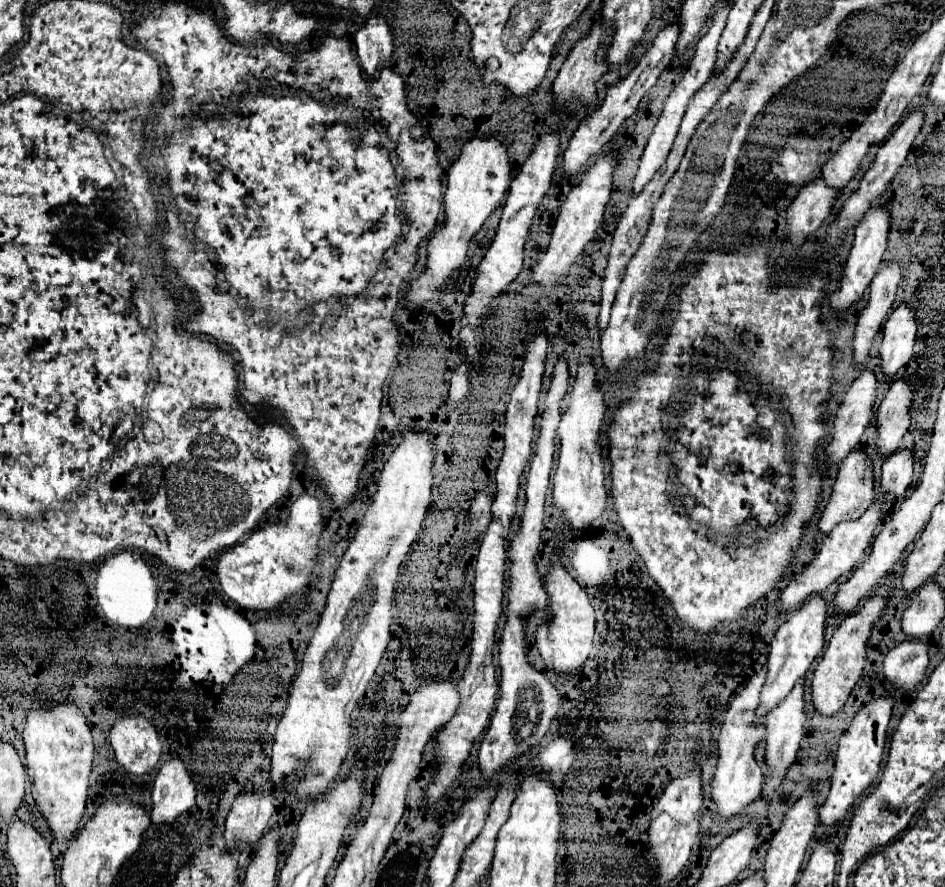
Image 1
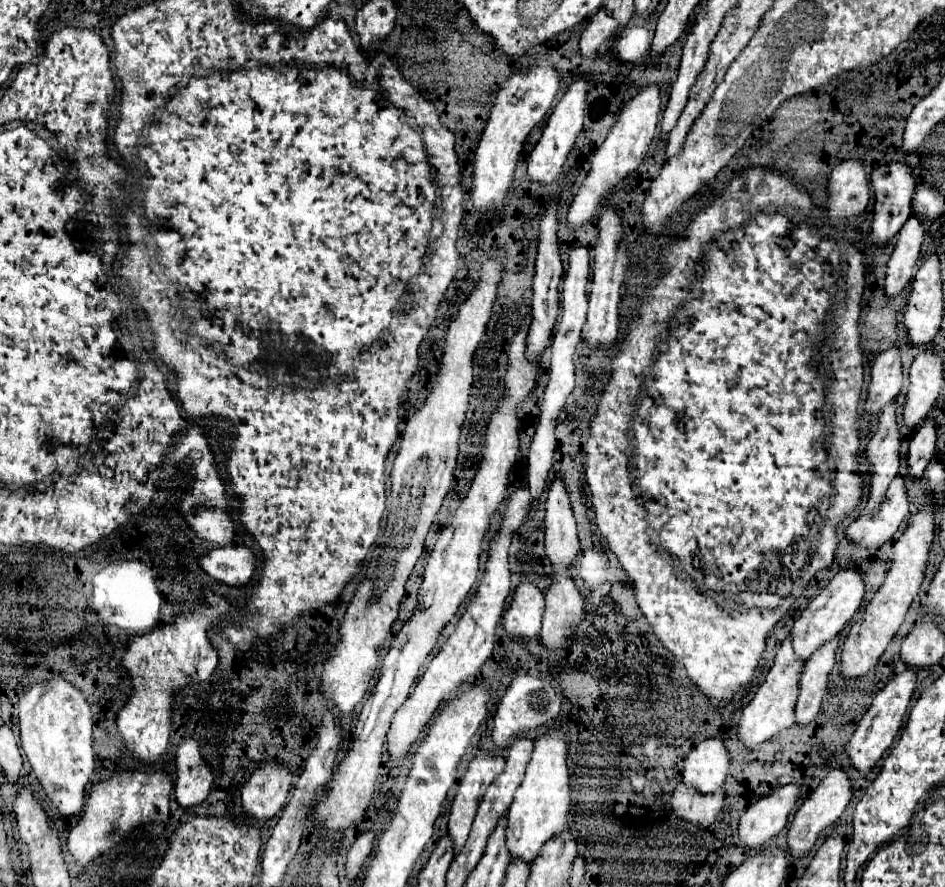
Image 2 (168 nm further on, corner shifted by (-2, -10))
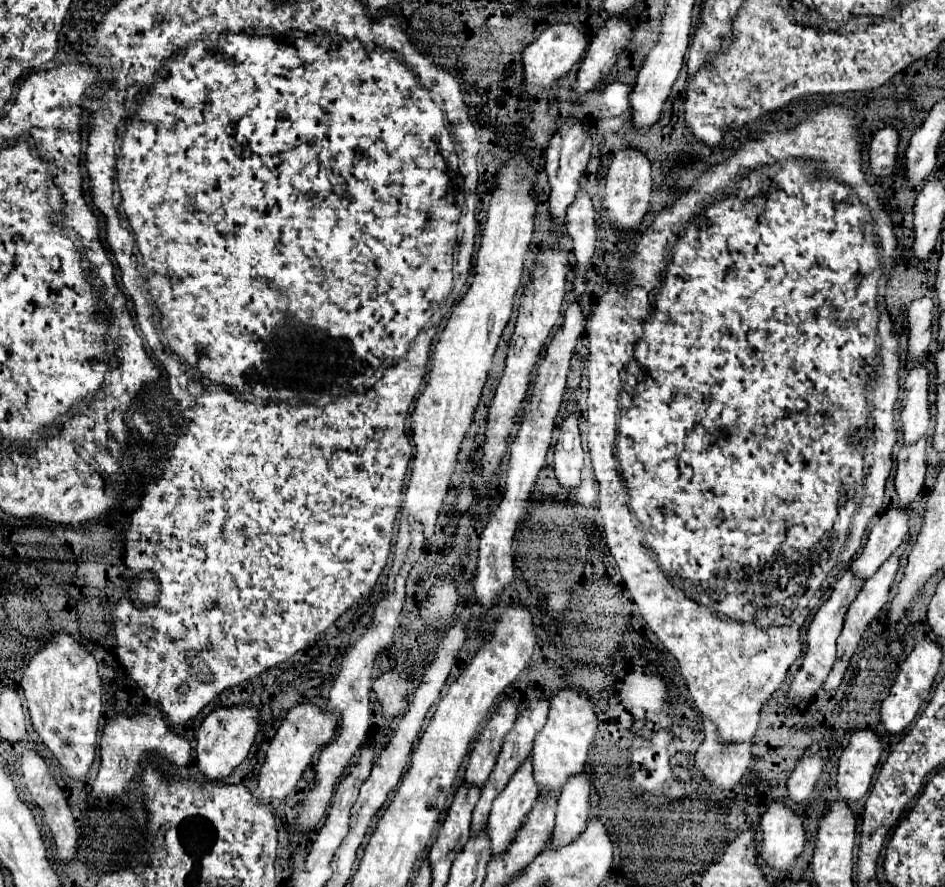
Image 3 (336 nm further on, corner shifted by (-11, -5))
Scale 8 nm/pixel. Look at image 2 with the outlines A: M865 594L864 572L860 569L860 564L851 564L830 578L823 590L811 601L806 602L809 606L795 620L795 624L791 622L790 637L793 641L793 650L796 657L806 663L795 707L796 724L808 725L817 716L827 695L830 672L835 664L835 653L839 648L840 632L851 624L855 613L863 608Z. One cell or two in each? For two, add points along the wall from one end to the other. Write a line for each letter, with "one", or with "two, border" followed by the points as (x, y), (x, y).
A: two, border (838, 635), (835, 634), (825, 641), (810, 656), (806, 663)

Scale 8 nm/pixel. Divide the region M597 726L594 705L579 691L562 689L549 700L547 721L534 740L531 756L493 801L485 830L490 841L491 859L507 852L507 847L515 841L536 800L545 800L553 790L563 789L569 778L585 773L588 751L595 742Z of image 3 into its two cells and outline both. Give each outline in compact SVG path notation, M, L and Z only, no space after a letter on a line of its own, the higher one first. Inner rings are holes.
M562 689L549 700L547 721L536 736L531 752L533 777L539 788L539 800L548 798L553 790L563 789L569 778L585 773L588 751L595 742L597 726L594 705L579 691Z
M531 756L526 762L516 770L512 779L505 785L503 792L497 795L493 801L492 810L489 814L489 821L485 832L490 841L491 859L501 857L507 852L507 847L515 841L517 833L522 829L528 813L534 808L534 802L538 800L539 788L533 777L533 767L531 765Z

